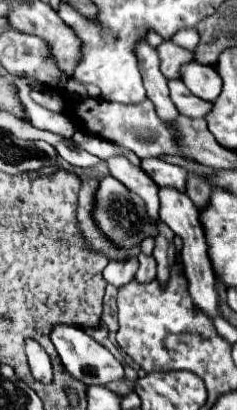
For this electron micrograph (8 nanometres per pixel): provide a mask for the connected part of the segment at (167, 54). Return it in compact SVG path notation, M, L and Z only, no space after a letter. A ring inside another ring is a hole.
M164 41L164 45L158 47L160 57L160 71L166 79L180 79L180 67L184 63L192 61L192 51L174 45L172 41Z

